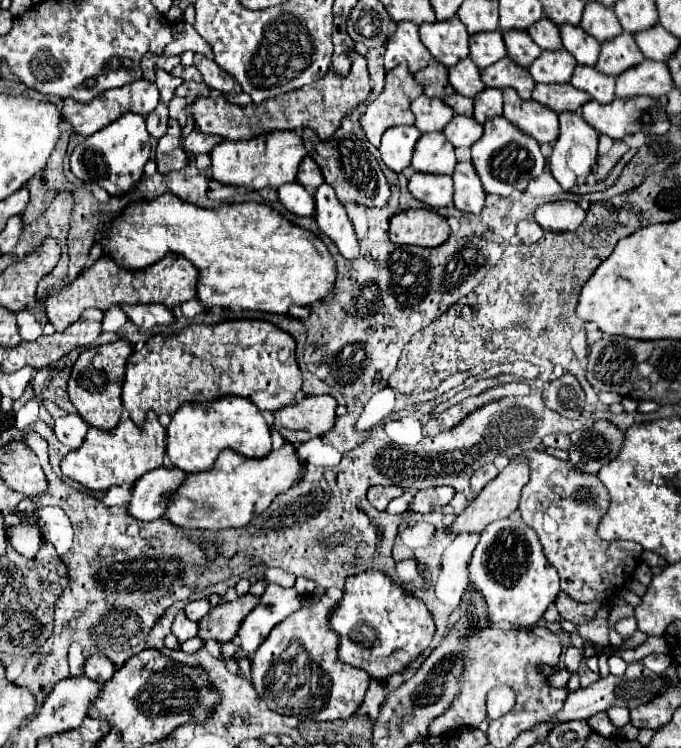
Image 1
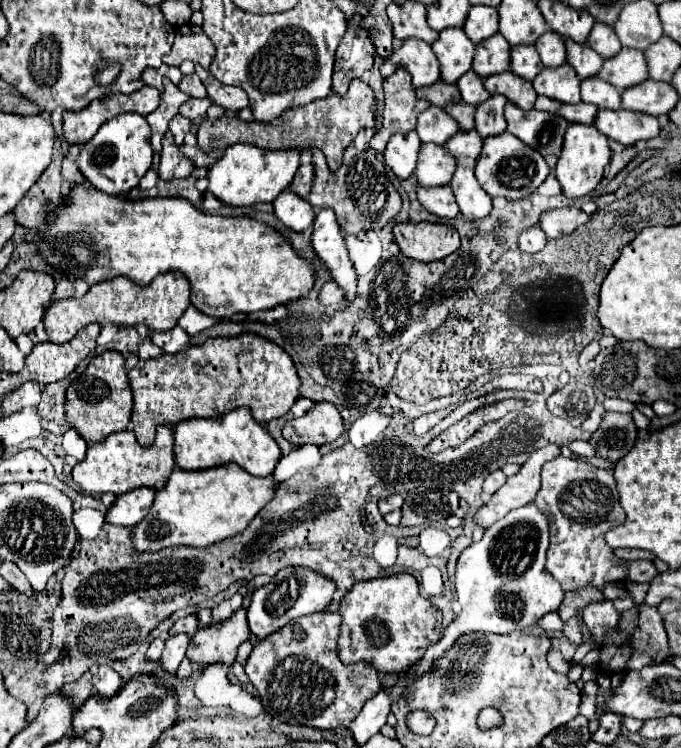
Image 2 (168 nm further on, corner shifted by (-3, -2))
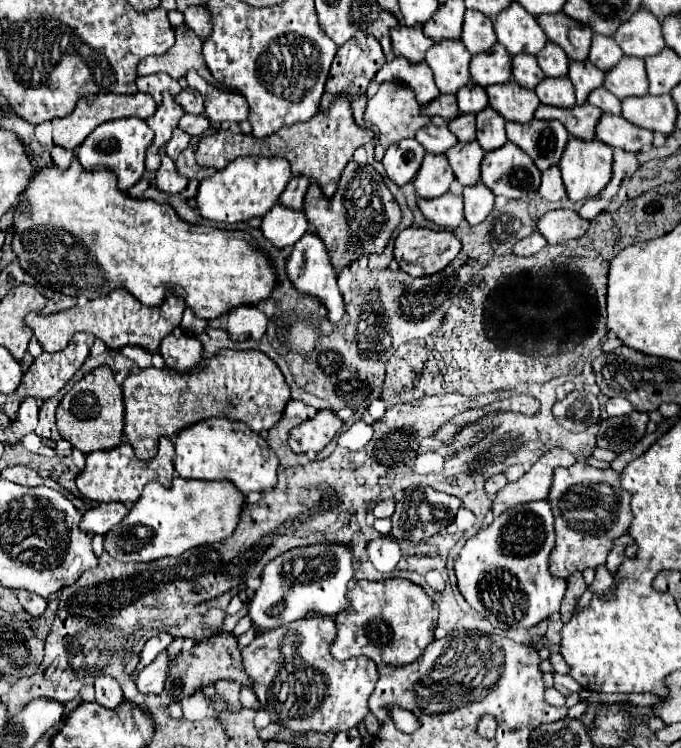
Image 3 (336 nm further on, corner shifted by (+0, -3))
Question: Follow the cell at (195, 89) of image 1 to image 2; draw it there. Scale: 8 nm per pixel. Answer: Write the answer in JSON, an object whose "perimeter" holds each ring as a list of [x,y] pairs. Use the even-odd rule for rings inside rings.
{"perimeter":[[[190,97],[182,107],[180,107],[180,113],[188,119],[202,119],[206,115],[206,109],[210,107],[210,99],[208,97],[202,97],[202,99],[196,99],[196,97]]]}

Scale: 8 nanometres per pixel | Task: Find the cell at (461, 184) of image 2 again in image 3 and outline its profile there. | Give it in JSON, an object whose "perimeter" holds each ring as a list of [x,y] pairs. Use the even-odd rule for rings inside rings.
{"perimeter":[[[479,182],[463,190],[463,200],[465,200],[465,220],[471,226],[475,226],[481,224],[491,214],[495,204],[495,194],[483,182]]]}

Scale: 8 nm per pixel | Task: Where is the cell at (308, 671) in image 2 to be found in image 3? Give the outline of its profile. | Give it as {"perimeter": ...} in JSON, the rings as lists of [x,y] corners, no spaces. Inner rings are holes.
{"perimeter":[[[315,616],[285,624],[273,632],[261,632],[243,652],[243,666],[253,680],[253,690],[269,712],[271,722],[287,726],[291,732],[343,732],[355,728],[369,712],[367,700],[377,684],[377,666],[365,656],[349,658],[345,662],[333,660],[329,644],[335,638],[335,622],[327,616]]]}

